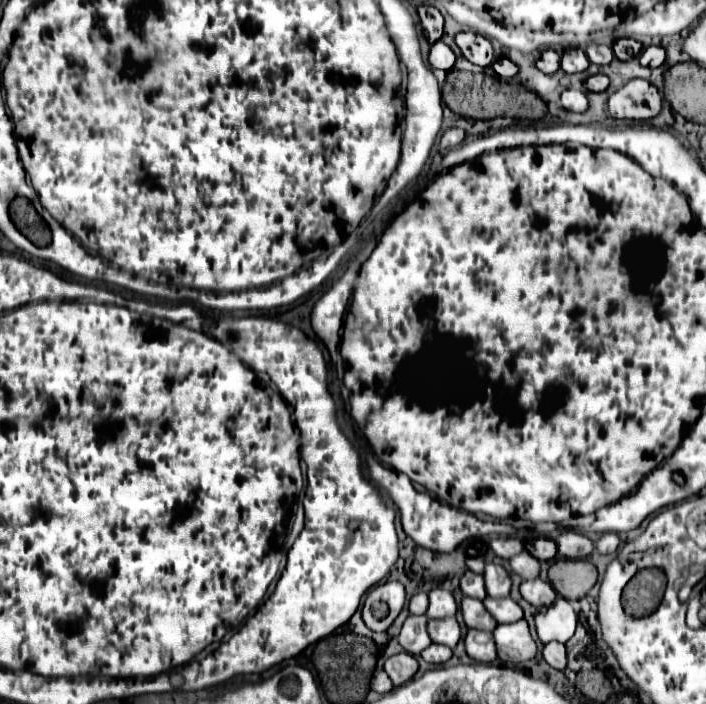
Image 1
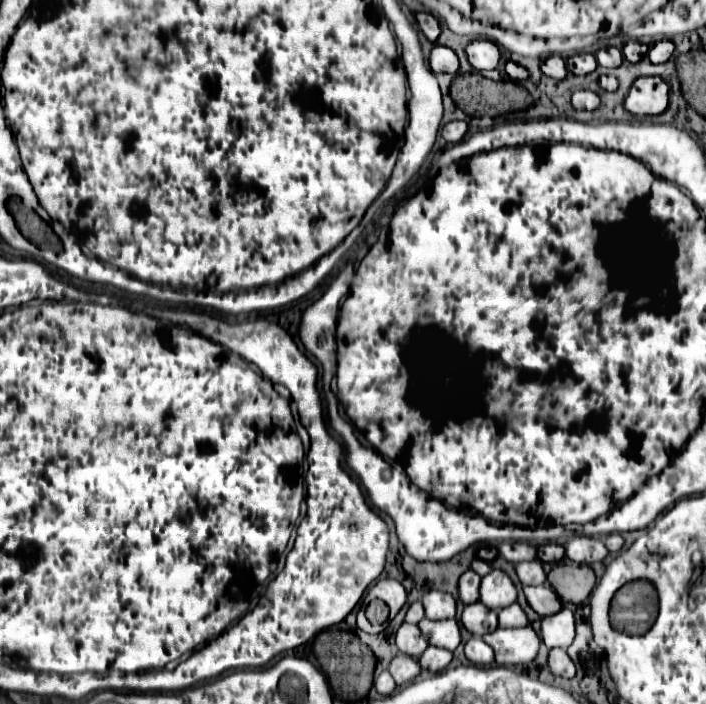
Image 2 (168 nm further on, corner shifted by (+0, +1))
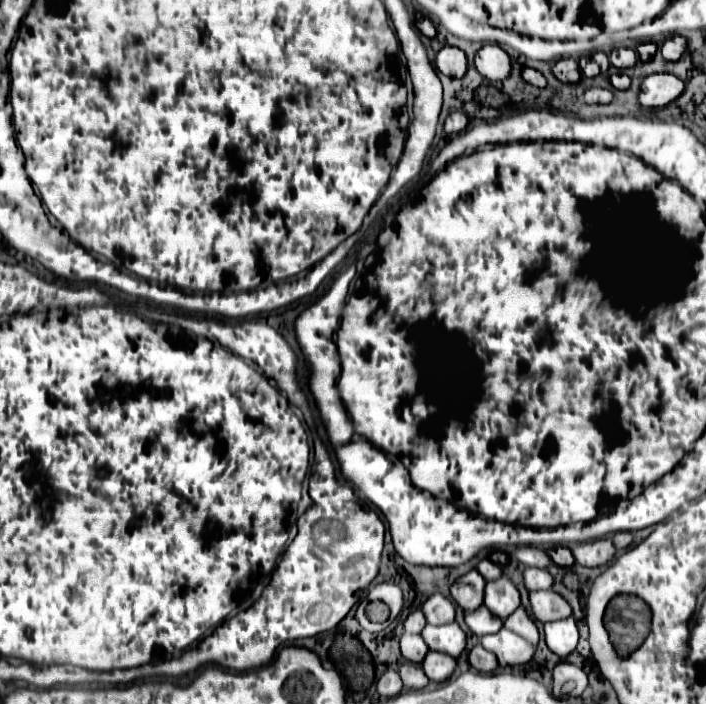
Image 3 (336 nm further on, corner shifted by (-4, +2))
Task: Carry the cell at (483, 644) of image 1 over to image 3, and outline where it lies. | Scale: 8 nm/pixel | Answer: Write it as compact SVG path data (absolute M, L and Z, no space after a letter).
M477 644L471 652L469 652L469 664L475 668L475 670L479 670L479 672L493 672L493 670L497 670L497 658L491 654L491 652L487 652L481 644Z

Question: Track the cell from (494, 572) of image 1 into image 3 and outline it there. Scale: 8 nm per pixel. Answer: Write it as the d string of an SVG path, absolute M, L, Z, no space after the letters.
M501 576L493 582L487 582L487 586L485 586L485 606L495 616L505 620L511 612L517 610L519 604L521 604L519 590L515 588L515 584L507 576Z

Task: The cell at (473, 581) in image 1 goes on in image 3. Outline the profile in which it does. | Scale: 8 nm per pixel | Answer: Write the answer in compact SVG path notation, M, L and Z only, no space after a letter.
M471 570L451 586L451 596L463 610L475 610L483 604L483 588L485 578L477 570Z

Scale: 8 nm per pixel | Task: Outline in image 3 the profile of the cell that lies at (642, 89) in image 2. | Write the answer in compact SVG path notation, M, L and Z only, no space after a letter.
M653 74L647 76L641 84L639 104L645 108L663 108L671 104L681 92L685 84L673 74Z

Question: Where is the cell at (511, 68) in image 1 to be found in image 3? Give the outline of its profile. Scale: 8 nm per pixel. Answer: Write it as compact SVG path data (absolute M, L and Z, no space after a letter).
M523 68L521 76L523 76L525 82L529 82L529 84L533 84L533 86L539 86L539 88L543 88L543 86L547 84L545 78L543 78L543 74L537 72L537 70L533 70L533 68Z

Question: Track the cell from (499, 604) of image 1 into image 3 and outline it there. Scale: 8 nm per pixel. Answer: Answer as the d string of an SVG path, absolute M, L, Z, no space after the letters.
M519 606L511 616L507 616L503 626L513 630L513 632L517 632L519 636L529 640L531 644L537 644L537 640L539 640L539 630L537 630L535 622L529 618L529 614L525 612L523 606Z

